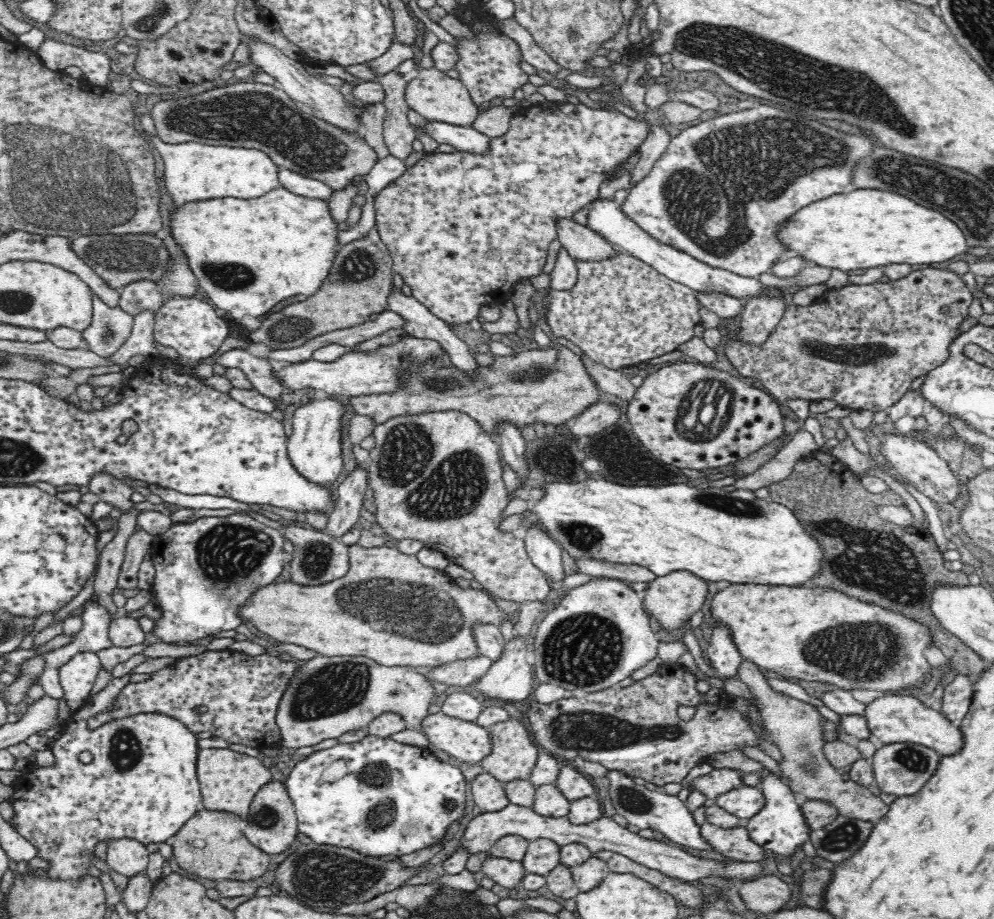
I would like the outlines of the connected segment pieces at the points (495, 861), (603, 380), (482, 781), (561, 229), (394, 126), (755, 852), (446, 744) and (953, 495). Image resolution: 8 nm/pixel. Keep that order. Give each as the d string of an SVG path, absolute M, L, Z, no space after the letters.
M492 856L483 862L481 870L486 877L495 882L499 890L501 888L515 889L527 873L523 861Z
M582 352L580 359L588 371L588 376L592 377L592 380L598 387L603 389L608 394L614 394L624 398L624 400L630 400L636 392L636 387L630 383L630 376L622 373L620 369L612 369L592 360L586 352Z
M483 772L474 777L470 788L476 811L496 812L510 803L502 783L490 773Z
M573 219L557 220L557 239L577 261L596 262L617 257L622 250L616 248L599 232Z
M396 71L386 76L382 74L381 86L386 93L383 103L387 110L383 120L384 141L390 155L402 159L412 154L416 140L408 120L408 103L405 99L407 81L406 77L399 76Z
M702 822L701 833L716 852L742 862L756 862L766 858L764 849L748 836L746 824L742 827L725 829L711 822Z
M440 711L429 714L423 720L422 728L430 743L459 762L480 764L492 752L491 734L488 728L484 728L475 721L468 722L461 718L454 718Z
M890 434L881 440L879 452L892 463L902 479L915 486L933 502L952 505L952 502L957 501L962 495L959 477L950 469L948 461L942 459L930 444L918 440L913 435Z

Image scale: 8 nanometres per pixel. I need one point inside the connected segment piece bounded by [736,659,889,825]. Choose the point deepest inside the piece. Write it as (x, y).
(795, 727)

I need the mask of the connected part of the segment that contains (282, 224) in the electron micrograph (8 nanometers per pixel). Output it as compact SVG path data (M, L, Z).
M282 186L255 199L226 197L188 203L171 214L172 234L198 277L200 289L204 290L214 306L230 312L240 324L246 317L259 318L268 315L273 306L282 300L304 294L314 296L330 276L338 248L338 224L330 212L329 201L308 198L290 192Z

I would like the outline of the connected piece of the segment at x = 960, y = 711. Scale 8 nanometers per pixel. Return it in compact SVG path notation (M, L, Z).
M960 670L954 680L945 686L941 699L941 713L954 724L959 724L970 708L974 680Z

